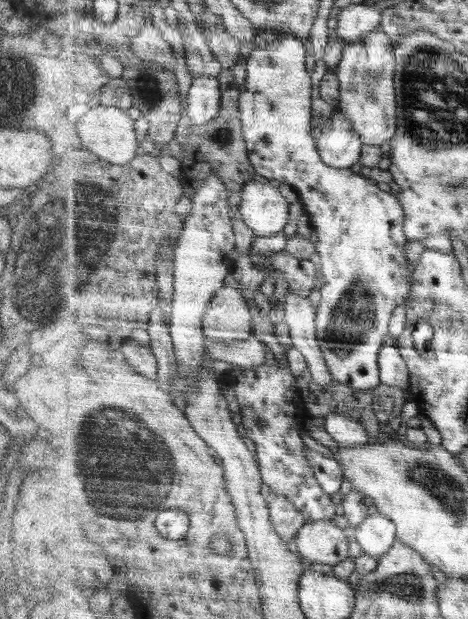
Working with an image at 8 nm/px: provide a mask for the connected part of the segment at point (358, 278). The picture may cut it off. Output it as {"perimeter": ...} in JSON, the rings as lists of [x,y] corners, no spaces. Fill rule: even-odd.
{"perimeter":[[[287,31],[281,32],[277,41],[265,49],[252,52],[241,94],[243,131],[258,173],[294,187],[310,216],[313,229],[317,231],[317,261],[323,281],[323,297],[317,312],[318,336],[331,374],[337,382],[352,389],[374,390],[382,385],[379,358],[389,335],[393,313],[397,305],[407,301],[415,282],[416,266],[409,262],[405,252],[409,241],[406,209],[401,198],[379,189],[377,183],[366,176],[351,168],[331,167],[323,161],[320,149],[317,149],[317,139],[313,137],[313,75],[307,71],[307,57],[309,49],[305,47],[305,40]]]}

